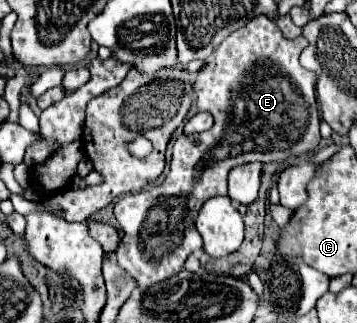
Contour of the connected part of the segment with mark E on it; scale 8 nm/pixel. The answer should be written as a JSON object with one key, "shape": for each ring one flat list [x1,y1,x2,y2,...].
{"shape":[[265,16,251,20,245,28,229,34,219,48,213,50,205,66,197,72,193,90,197,100,215,100,215,124,211,130,201,134,183,134,173,146,173,160,167,178,161,186,147,188,137,194,123,196,115,204,115,218,123,228,119,242,117,262,133,278,139,288,151,288,157,282,167,280,183,270,185,260,191,252,203,250,203,240,195,228,201,206,221,192,227,194,227,174,231,168,247,162,279,162,297,160,305,152,319,146,319,110,315,102,315,76,299,64,299,54,305,48,305,38,285,38,281,30]]}

